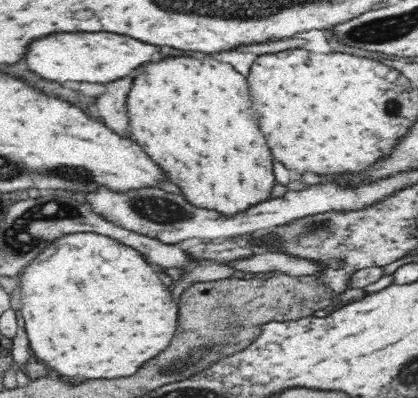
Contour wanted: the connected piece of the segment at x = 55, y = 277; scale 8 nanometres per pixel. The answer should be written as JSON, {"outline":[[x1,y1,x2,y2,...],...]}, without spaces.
{"outline":[[95,232,59,236,31,260,17,280,31,353,65,377,80,380,129,376,145,360,167,348,175,334,178,301,171,298,170,288,167,290,159,282,155,270,135,248,119,244,109,236]]}

